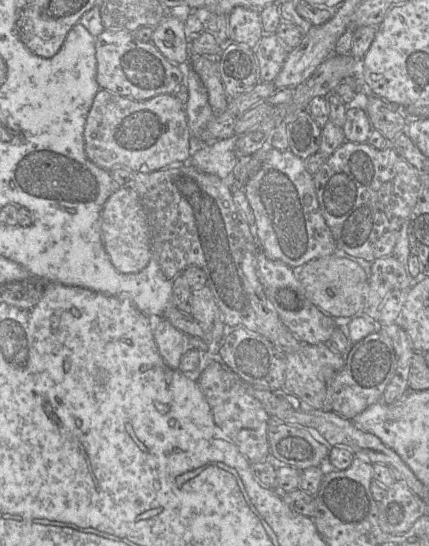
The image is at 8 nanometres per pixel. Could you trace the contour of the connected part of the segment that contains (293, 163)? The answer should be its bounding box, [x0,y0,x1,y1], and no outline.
[244,148,337,270]

